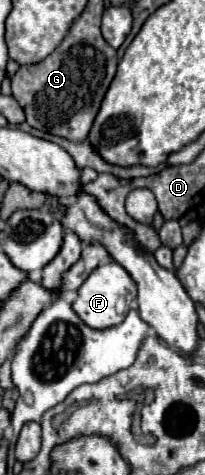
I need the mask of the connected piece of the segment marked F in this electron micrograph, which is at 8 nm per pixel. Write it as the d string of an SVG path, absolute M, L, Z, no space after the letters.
M108 262L108 264L100 264L88 278L86 282L78 288L78 298L74 300L74 310L76 314L90 326L96 330L104 330L110 326L120 324L128 310L132 308L136 300L136 282L132 280L132 276L118 264L118 262Z

